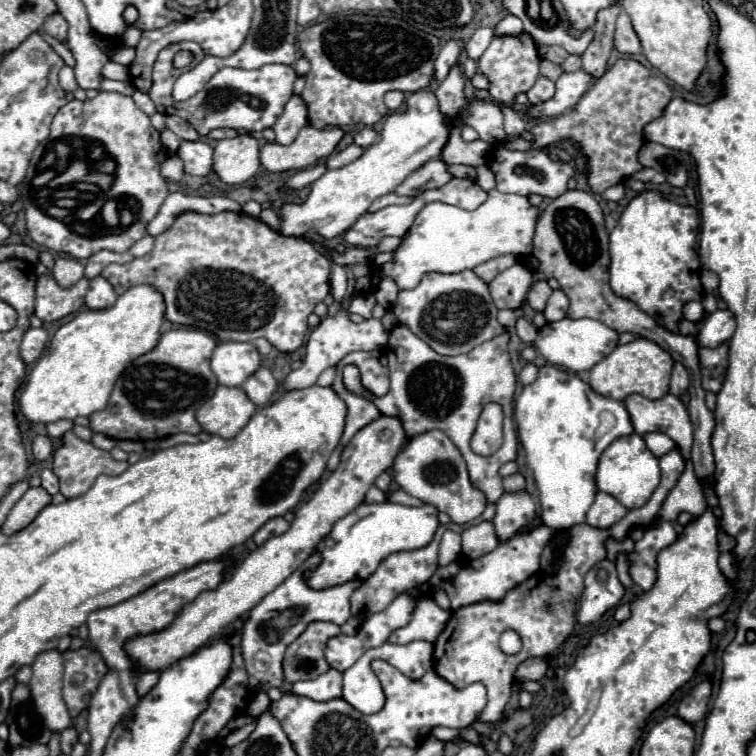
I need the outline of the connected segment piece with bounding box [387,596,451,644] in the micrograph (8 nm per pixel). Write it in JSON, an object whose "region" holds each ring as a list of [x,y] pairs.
{"region":[[[423,596],[417,600],[417,608],[413,612],[411,622],[405,628],[395,630],[387,642],[391,644],[409,644],[413,640],[435,642],[439,632],[445,628],[449,616],[451,610],[443,610],[435,604],[433,598]]]}

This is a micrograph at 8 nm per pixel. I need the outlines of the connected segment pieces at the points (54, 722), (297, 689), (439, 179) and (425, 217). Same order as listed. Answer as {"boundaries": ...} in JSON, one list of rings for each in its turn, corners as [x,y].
{"boundaries":[[[[57,650],[43,652],[33,662],[33,678],[29,682],[31,698],[39,716],[51,732],[63,732],[71,726],[71,716],[63,702],[61,678],[63,658]]],[[[329,670],[315,680],[295,682],[293,684],[293,694],[307,696],[311,700],[323,702],[323,700],[341,698],[341,688],[343,688],[343,674],[337,672],[337,670]]],[[[429,160],[419,170],[415,170],[411,176],[405,178],[405,182],[395,190],[401,196],[417,196],[425,190],[439,188],[451,180],[451,174],[447,172],[447,164],[443,160]]],[[[489,190],[487,202],[473,212],[443,202],[431,202],[417,214],[401,246],[395,250],[393,260],[375,268],[369,284],[377,288],[379,282],[389,276],[395,280],[399,290],[407,290],[415,288],[429,272],[455,274],[475,268],[501,254],[517,254],[519,258],[527,258],[533,252],[537,218],[539,210],[531,206],[525,196],[503,194],[499,190]]]]}

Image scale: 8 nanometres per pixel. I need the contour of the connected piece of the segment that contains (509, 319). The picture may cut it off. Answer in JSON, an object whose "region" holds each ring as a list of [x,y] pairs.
{"region":[[[499,310],[497,320],[499,320],[505,328],[513,328],[519,316],[523,316],[523,312],[521,312],[521,310]]]}

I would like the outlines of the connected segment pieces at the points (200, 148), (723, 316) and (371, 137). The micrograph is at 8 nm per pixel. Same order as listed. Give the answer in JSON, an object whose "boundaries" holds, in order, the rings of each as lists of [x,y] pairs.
{"boundaries":[[[[205,140],[181,142],[177,156],[183,160],[187,174],[207,176],[213,168],[213,148]]],[[[717,310],[707,316],[697,332],[697,344],[703,348],[717,348],[735,332],[735,318],[729,310]]],[[[363,128],[363,130],[359,130],[359,132],[355,134],[353,142],[355,142],[357,146],[361,146],[361,148],[367,148],[367,146],[371,146],[371,144],[375,142],[375,138],[377,138],[377,132],[375,132],[373,128]]]]}

